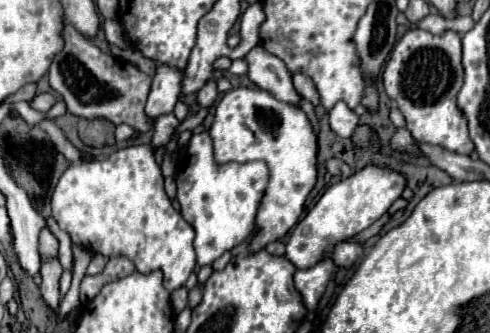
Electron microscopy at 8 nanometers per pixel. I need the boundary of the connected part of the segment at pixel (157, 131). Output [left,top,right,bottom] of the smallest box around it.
[152,114,180,146]

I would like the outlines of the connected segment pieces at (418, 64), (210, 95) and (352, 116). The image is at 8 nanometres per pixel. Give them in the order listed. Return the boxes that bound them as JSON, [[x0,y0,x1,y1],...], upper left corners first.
[[382,28,474,154],[198,82,218,108],[330,102,358,138]]

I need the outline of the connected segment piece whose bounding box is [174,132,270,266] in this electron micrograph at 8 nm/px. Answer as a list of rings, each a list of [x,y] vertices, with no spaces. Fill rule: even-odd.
[[[208,132],[194,134],[190,144],[182,150],[176,166],[176,200],[180,204],[182,218],[194,228],[194,250],[198,254],[198,266],[212,264],[226,250],[232,250],[244,242],[256,226],[256,212],[270,174],[264,162],[228,162],[216,164],[212,138]]]

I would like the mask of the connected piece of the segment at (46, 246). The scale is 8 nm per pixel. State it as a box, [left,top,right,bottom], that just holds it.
[40,228,58,260]

